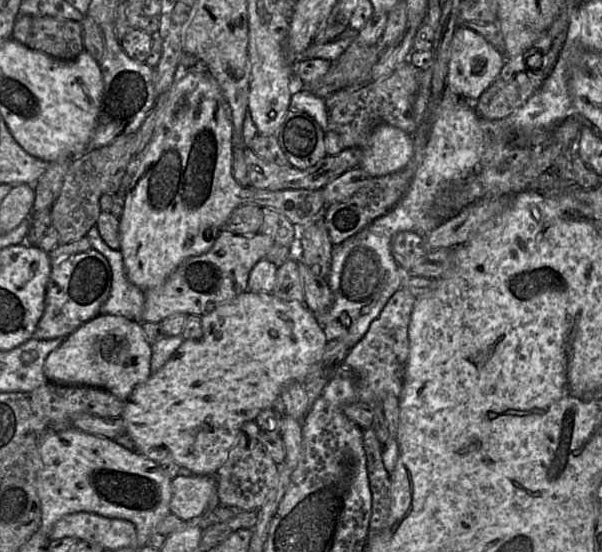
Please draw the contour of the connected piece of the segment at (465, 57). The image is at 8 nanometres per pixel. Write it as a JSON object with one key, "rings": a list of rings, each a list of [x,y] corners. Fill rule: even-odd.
{"rings":[[[457,27],[450,43],[446,86],[459,96],[475,101],[499,74],[505,59],[482,35],[467,27]]]}

